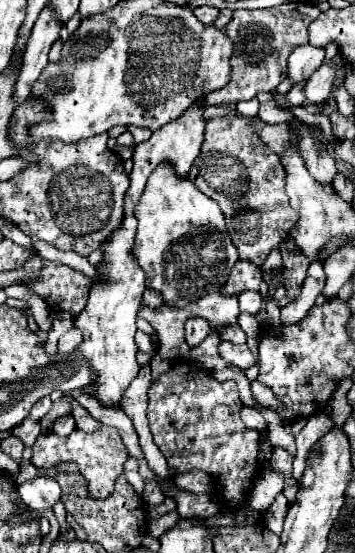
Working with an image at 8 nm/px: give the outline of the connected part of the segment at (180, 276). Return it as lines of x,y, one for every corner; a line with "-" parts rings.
159,165
135,205
135,217
139,221
135,255
149,279
149,287
161,295
165,305
185,307
225,285
239,253
231,243
219,205
189,183
187,177
179,179
173,167

